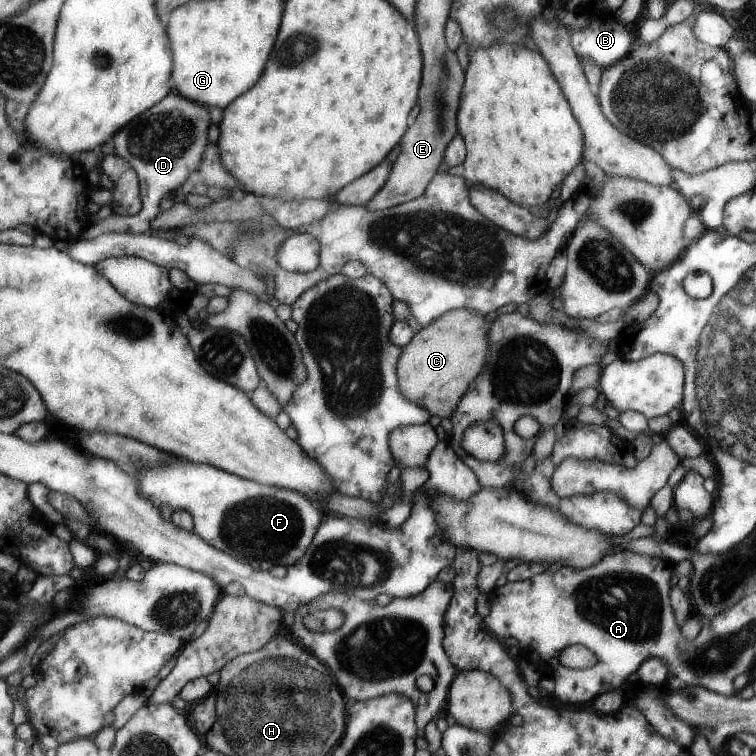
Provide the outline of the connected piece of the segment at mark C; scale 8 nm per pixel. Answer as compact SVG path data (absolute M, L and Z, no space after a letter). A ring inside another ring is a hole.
M460 308L446 312L432 324L415 333L402 348L401 359L397 363L398 388L402 394L426 409L431 416L450 419L457 411L462 396L469 391L470 384L481 375L489 353L490 322L485 316Z

